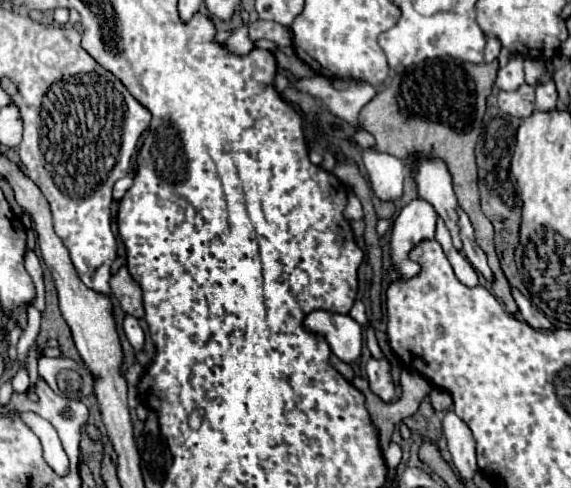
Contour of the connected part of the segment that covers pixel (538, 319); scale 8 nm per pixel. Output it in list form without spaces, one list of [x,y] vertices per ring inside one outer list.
[[[511,288],[511,294],[513,294],[513,298],[515,298],[517,306],[519,306],[519,312],[521,312],[523,320],[529,326],[533,326],[537,330],[553,330],[553,324],[545,318],[545,314],[537,306],[533,308],[533,304],[531,304],[531,300],[527,296],[523,296],[517,288]]]

